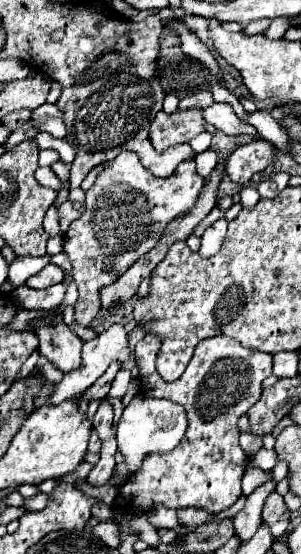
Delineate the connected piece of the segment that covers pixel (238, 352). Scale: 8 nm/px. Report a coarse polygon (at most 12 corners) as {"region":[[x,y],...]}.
{"region":[[203,339],[185,373],[135,347],[141,391],[187,411],[171,453],[149,455],[119,507],[229,509],[247,453],[237,419],[273,355]]}

